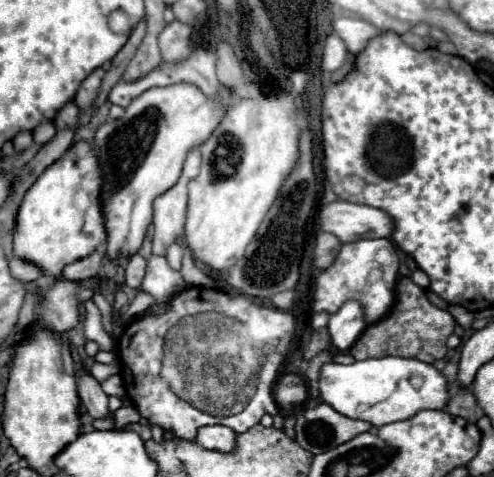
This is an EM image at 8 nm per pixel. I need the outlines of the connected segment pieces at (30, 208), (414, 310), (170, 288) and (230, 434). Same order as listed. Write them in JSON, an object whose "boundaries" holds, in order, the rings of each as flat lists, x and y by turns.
{"boundaries":[[[87,142,73,144,27,190,19,206,17,226,13,232,13,254,19,260,25,260,37,266,45,276,61,278,61,272,67,264,89,256,95,248,99,248,105,242,105,228,101,222,101,206,99,206,99,190,101,190,101,170,97,170,97,156,93,154,93,148]],[[401,278,397,282,397,296,395,306,381,322,367,326,367,330,357,338,349,354,353,358,385,358,385,356,401,356,401,358,415,358,427,364,433,364,445,358,445,342,455,332,455,318,433,306,425,290,417,286,411,278]],[[151,254,147,260,147,274,143,278,141,290,151,294,159,302,167,302,175,298,185,288,185,280,179,272,175,272,165,256]],[[203,426,195,442,205,450,217,450,229,454,237,448,237,434,227,426]]]}

